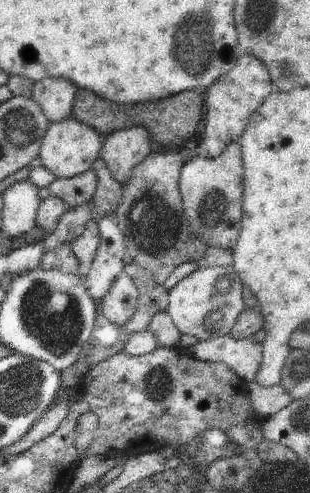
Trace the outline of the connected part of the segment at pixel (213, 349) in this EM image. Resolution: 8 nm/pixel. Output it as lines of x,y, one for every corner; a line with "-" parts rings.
229,335
216,339
199,341
192,348
185,349
188,354
193,355
196,359
209,362
224,362
242,381
246,384
252,383
263,358
263,344
258,344
251,338
243,340
234,340

